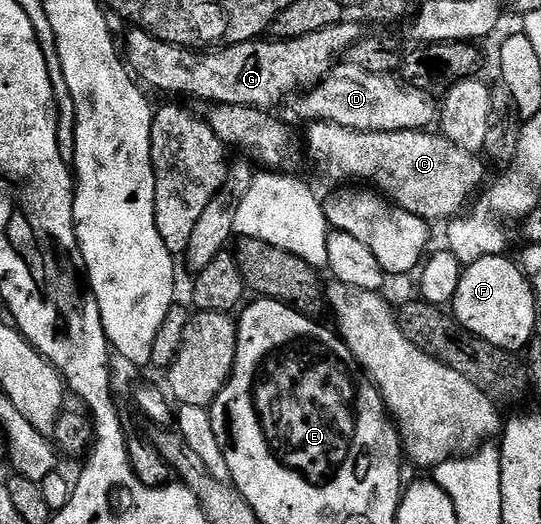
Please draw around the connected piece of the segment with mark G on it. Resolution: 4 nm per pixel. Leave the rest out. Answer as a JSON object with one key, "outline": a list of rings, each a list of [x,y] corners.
{"outline":[[[343,21],[324,27],[324,31],[287,41],[255,39],[217,51],[195,51],[164,43],[137,27],[129,31],[126,45],[124,41],[124,57],[129,68],[147,86],[150,84],[152,88],[163,89],[166,93],[199,97],[202,103],[253,105],[255,109],[267,111],[273,110],[273,105],[280,104],[285,97],[293,98],[310,92],[328,76],[348,48],[363,36],[358,24]]]}

